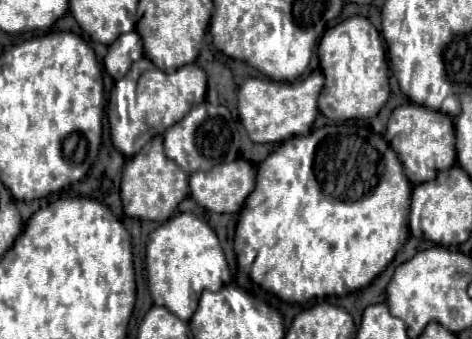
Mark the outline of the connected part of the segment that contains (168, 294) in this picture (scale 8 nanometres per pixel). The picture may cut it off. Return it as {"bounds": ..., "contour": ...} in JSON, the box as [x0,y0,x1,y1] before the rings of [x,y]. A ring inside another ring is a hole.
{"bounds":[146,213,230,321],"contour":[[[178,213],[172,219],[168,219],[164,225],[160,225],[148,239],[146,245],[146,271],[148,271],[148,289],[152,293],[152,299],[156,305],[168,307],[178,319],[188,321],[192,313],[196,311],[200,296],[204,289],[222,289],[230,283],[230,269],[224,269],[224,255],[220,255],[222,247],[216,237],[216,233],[208,227],[206,221],[202,221],[192,213]]]}

